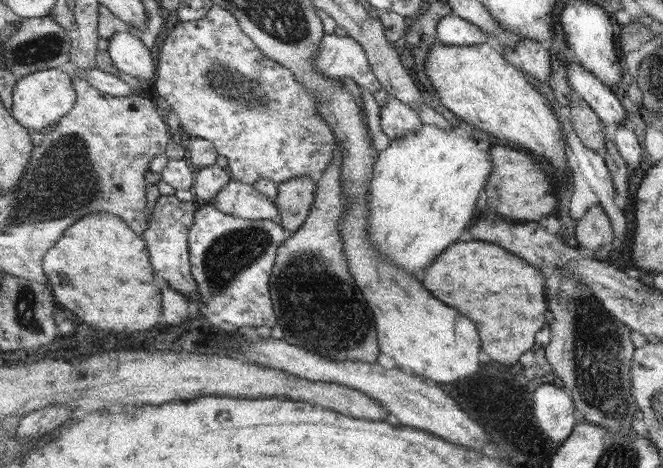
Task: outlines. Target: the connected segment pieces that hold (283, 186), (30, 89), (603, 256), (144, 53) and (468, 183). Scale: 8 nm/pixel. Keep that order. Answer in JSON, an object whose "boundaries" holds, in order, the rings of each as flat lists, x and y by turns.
{"boundaries":[[[309,176,297,177,287,182,278,183,279,190,274,201,282,216,282,225,292,233,305,224,314,208,317,181]],[[66,68,39,70,19,79,14,90,14,106,10,112,15,119,33,131,49,130,59,120,67,117,78,102,74,79]],[[593,205,576,221,578,247,589,249,597,259,607,261,611,250,617,247,612,220,603,205]],[[129,31,115,32,109,38,107,51,121,72,137,78,143,84,153,78,157,70,151,50,141,42,138,35]],[[423,124,419,132,411,132,403,138,397,138,397,140,392,140,386,149,378,151,378,160,373,166,373,174,369,180,370,186,370,232,369,236,373,238,371,244,376,247,378,251,384,254,384,257,388,261,393,261,397,263,403,270,411,270,411,272,419,272,423,268,429,268,437,258,435,256,441,256,453,242,457,242,461,238,461,234,465,232,475,219,478,218,480,214,480,209,477,207,477,200,481,196,481,192,486,188,488,180,490,180,491,173,493,173,493,160,492,154,489,150,481,150,479,148,479,140,477,138,463,138,459,136,455,130,447,131,441,130,439,126,429,126,429,124]]]}

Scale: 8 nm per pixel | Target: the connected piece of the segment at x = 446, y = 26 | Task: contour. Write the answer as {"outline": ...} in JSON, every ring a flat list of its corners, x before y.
{"outline":[[455,14,441,18,437,38,441,42,457,46,480,45,490,40,482,28]]}

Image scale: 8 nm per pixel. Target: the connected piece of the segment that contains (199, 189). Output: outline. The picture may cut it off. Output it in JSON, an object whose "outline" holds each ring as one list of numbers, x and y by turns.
{"outline":[[217,164,197,169,193,185,193,192,201,203,213,202,225,186,232,181,231,173]]}

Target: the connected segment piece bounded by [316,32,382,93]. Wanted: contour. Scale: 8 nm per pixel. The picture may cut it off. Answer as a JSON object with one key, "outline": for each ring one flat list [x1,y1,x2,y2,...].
{"outline":[[334,32,327,34,316,56,316,67,318,71,334,79,345,76,354,78,371,93,382,88,382,82,373,72,363,45,349,35,336,36]]}

